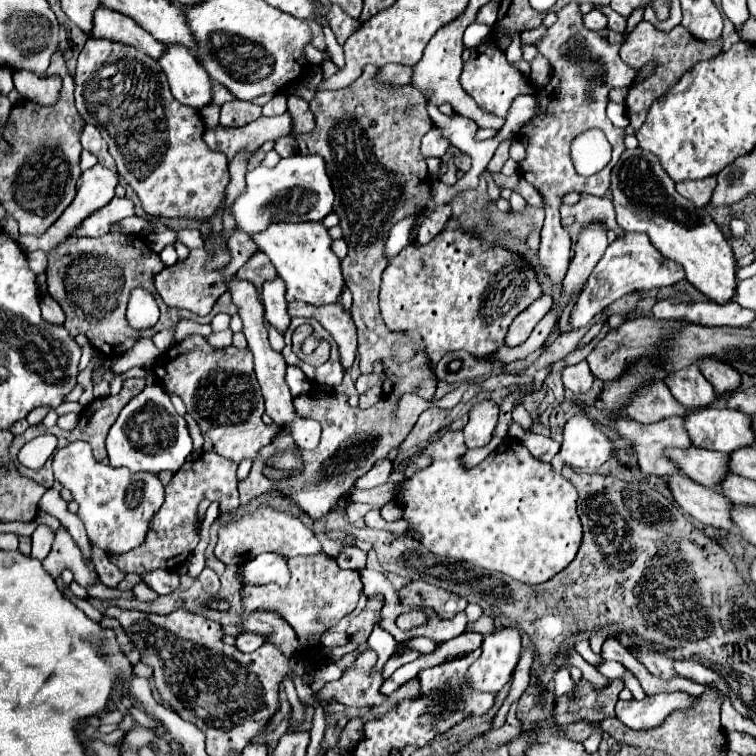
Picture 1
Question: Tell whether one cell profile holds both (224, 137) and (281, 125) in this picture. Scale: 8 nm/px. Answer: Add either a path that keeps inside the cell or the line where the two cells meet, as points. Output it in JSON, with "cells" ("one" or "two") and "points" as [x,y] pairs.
{"cells":"one","points":[[253,135]]}

